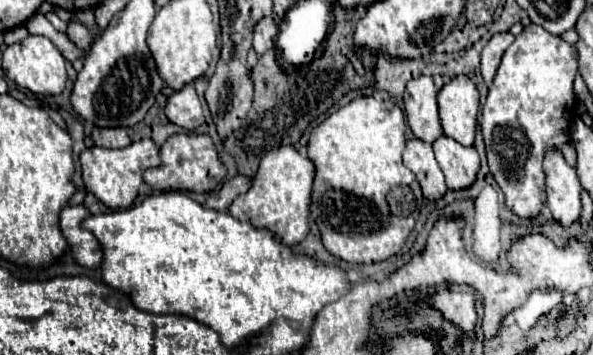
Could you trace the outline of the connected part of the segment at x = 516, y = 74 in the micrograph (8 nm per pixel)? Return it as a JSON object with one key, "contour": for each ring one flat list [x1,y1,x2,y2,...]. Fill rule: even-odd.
{"contour":[[529,24,505,50,495,80,489,86,489,96,487,102,483,104,483,122,481,122,487,160,493,178,497,180,507,198,507,206,519,218,535,218,541,212,541,206,545,204,545,174,541,172,541,160,547,148,551,146,561,148,569,164,575,166,577,156,569,136,569,122,577,106,577,98,573,92,575,74,577,74,577,56,573,56,571,44,567,44,561,36,549,34,543,26]]}

